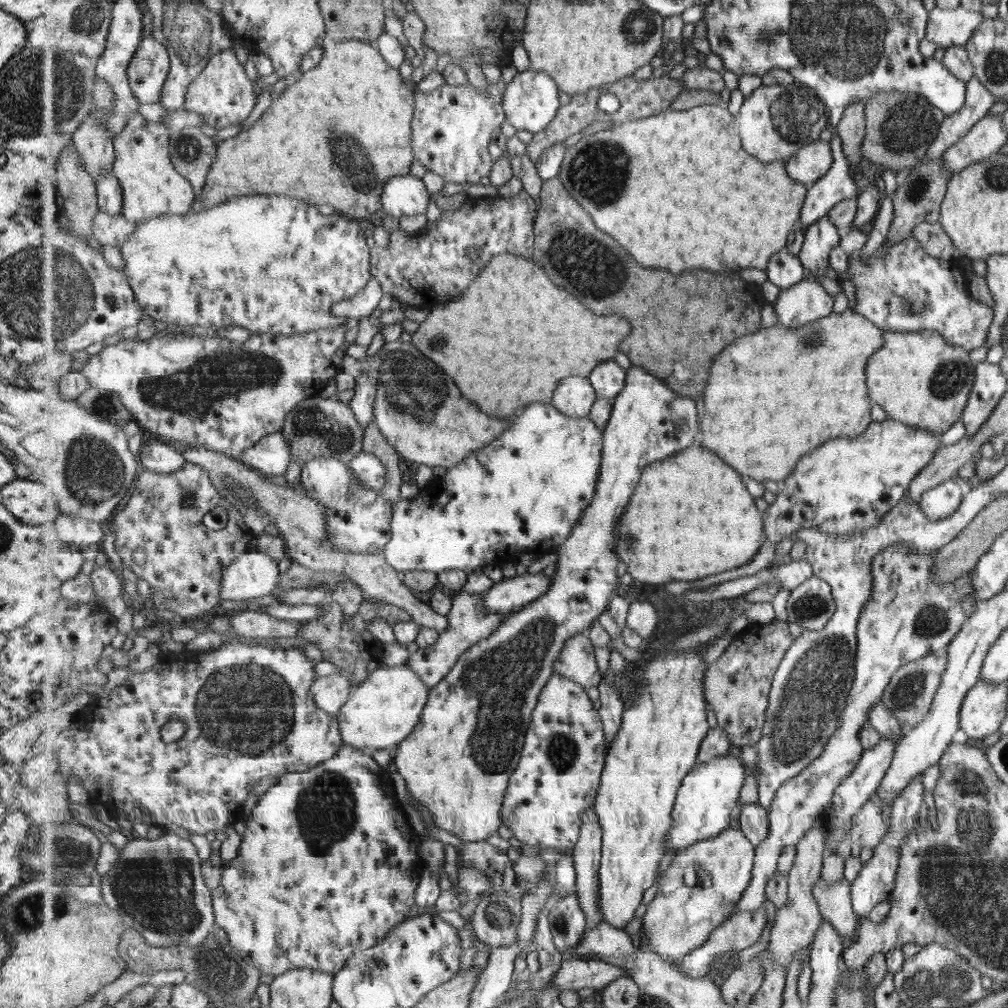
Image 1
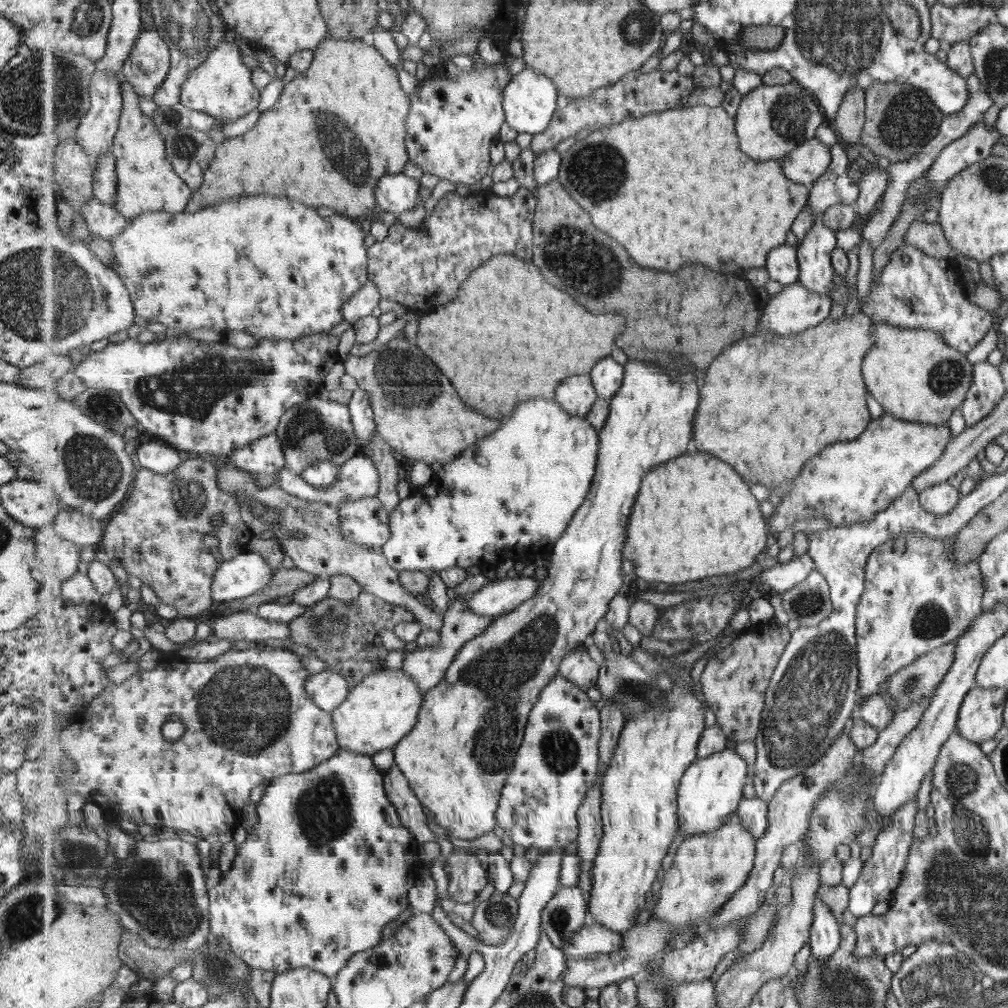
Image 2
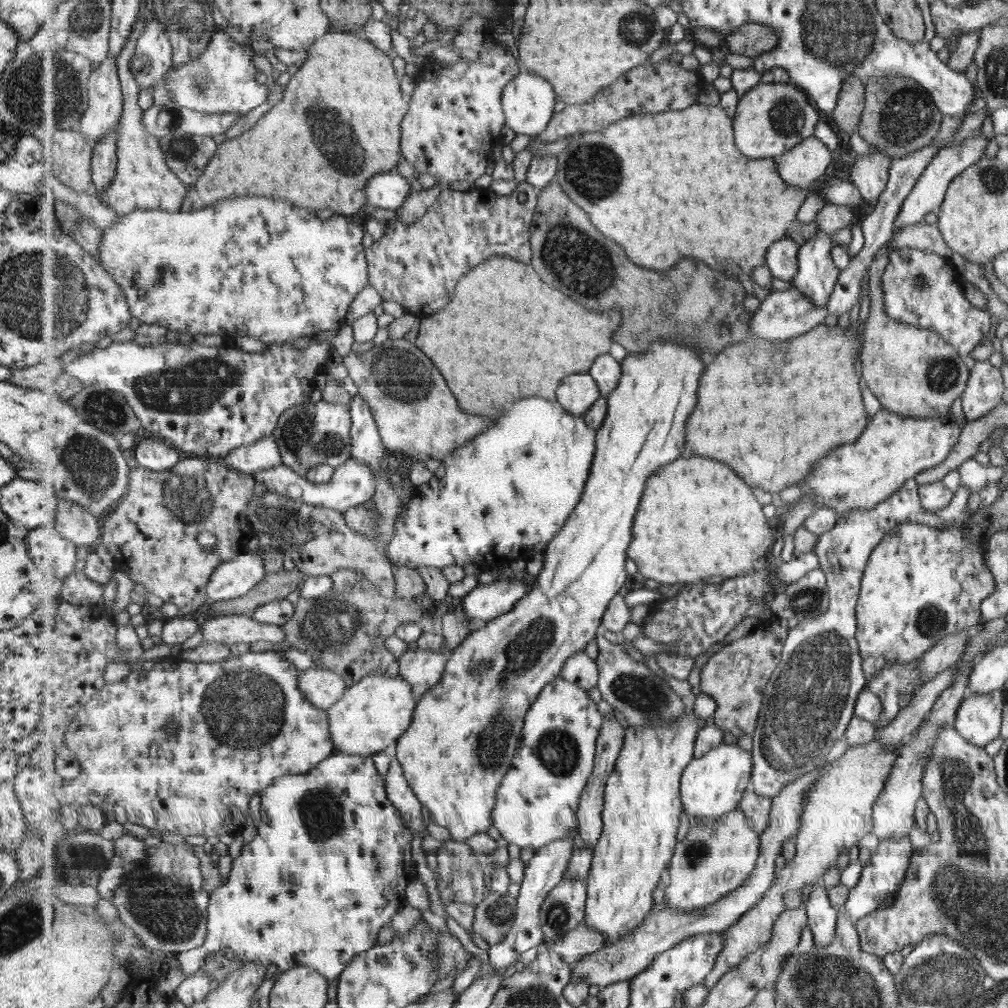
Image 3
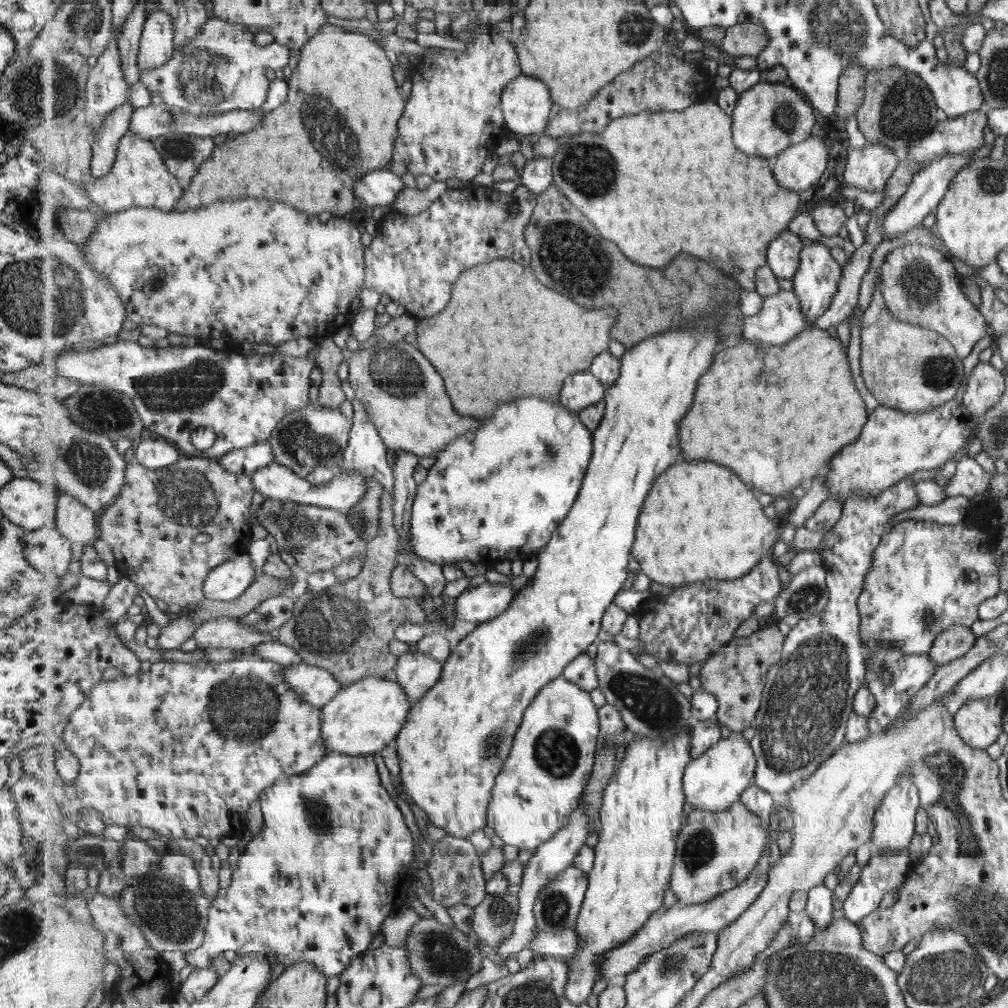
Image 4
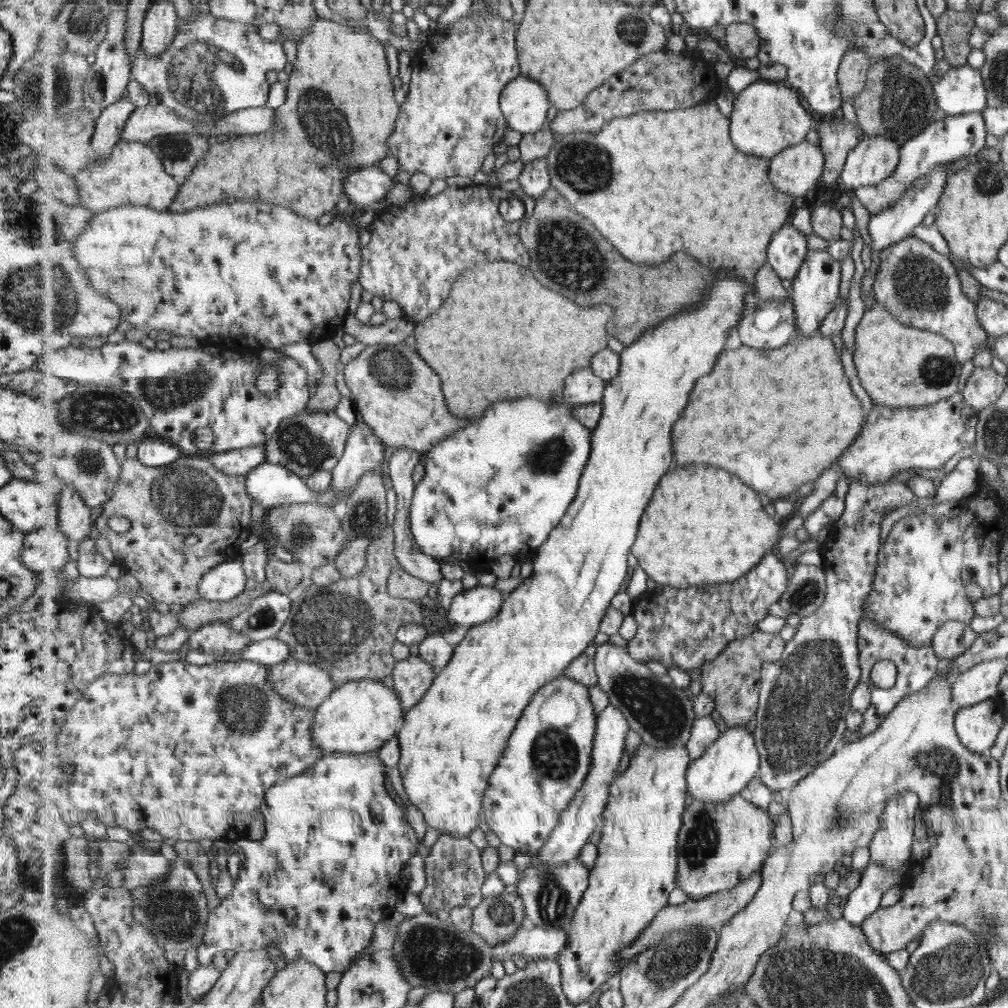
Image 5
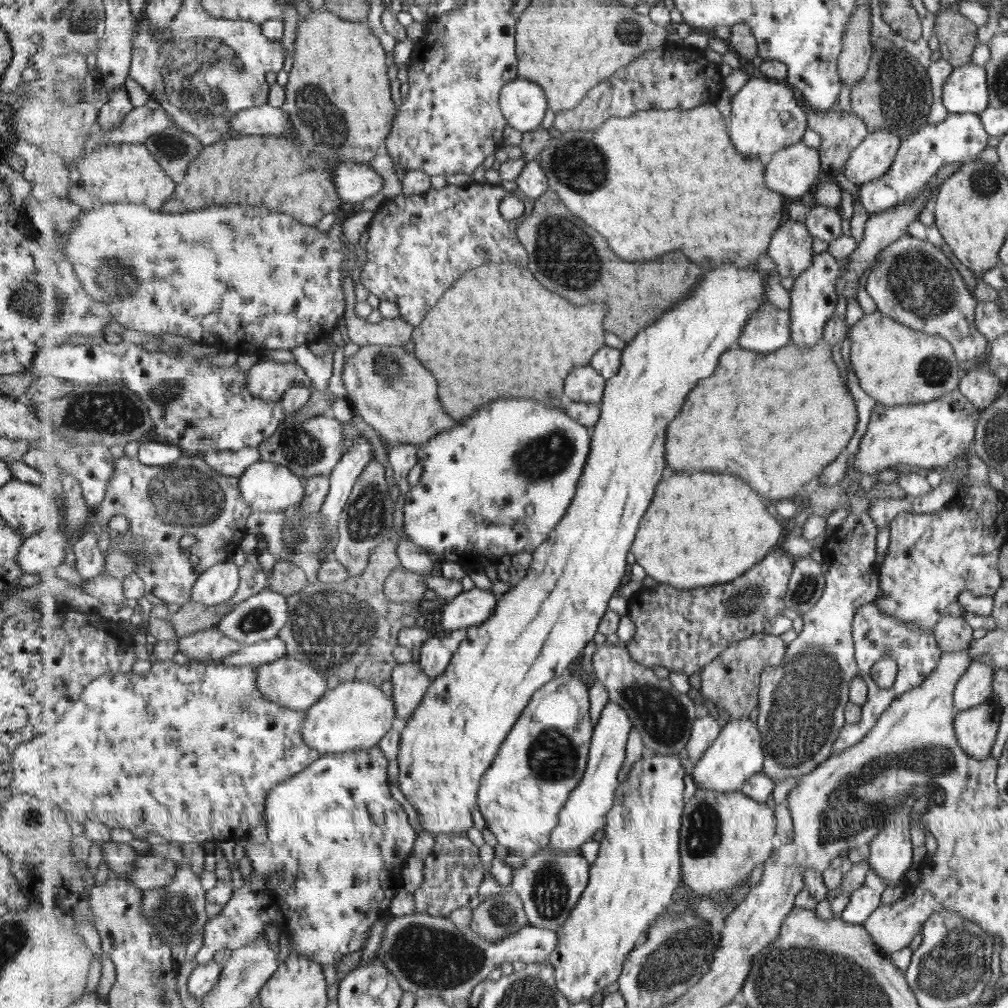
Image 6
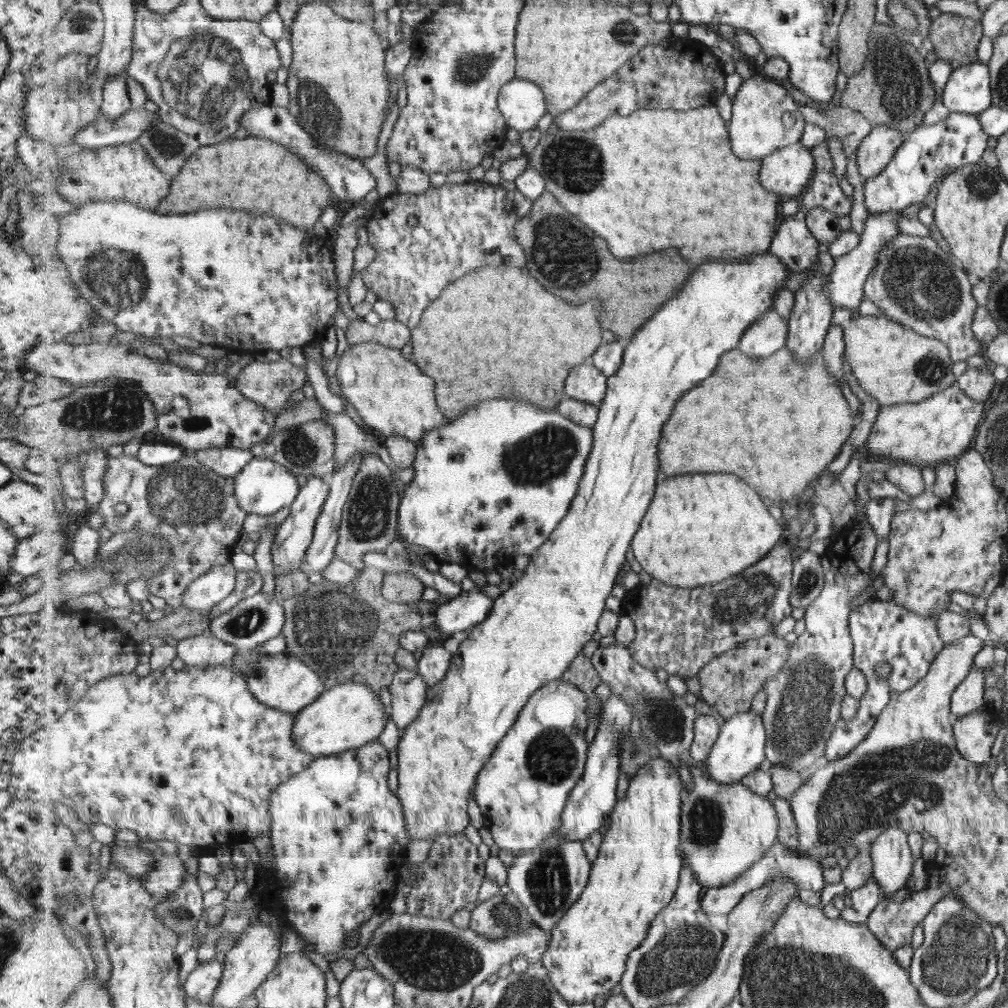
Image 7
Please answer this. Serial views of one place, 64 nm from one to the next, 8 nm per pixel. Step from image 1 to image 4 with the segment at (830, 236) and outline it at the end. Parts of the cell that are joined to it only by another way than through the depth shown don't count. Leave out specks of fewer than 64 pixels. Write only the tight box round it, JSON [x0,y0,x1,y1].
[794,241,843,328]

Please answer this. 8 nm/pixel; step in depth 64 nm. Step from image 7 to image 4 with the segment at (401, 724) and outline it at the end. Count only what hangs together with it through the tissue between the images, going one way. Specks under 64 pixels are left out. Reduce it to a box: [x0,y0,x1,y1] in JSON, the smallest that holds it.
[397,652,444,705]

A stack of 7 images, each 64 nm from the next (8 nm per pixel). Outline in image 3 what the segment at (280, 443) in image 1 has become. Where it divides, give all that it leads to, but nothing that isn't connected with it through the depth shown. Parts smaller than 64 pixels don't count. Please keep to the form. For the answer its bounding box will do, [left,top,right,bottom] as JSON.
[221,435,282,475]

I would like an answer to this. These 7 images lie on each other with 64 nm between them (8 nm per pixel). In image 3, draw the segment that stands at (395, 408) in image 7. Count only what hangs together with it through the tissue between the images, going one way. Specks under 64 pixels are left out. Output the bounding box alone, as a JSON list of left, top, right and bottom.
[343,337,489,461]

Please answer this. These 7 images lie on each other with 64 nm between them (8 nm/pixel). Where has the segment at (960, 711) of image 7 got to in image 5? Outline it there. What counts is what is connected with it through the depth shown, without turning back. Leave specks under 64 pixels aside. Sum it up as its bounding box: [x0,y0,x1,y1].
[951,659,1006,710]

